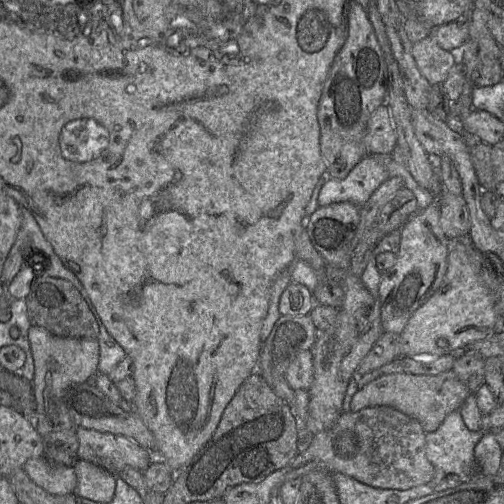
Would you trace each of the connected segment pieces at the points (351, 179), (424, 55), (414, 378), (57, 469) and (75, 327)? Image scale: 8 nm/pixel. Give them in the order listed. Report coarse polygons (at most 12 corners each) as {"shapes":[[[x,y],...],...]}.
{"shapes":[[[368,154],[342,180],[328,178],[318,205],[361,207],[390,177],[413,192],[418,212],[436,198],[390,155]],[[430,36],[413,45],[419,72],[441,85],[458,62]],[[453,372],[392,373],[361,387],[351,411],[390,406],[435,431],[470,393]],[[39,456],[23,468],[52,495],[75,493],[74,466],[55,465]],[[39,274],[25,301],[31,325],[98,339],[95,316],[68,280]]]}

